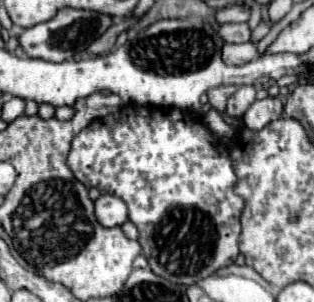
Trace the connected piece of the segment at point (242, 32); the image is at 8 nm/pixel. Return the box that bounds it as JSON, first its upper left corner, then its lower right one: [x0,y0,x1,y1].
[219,23,249,43]

